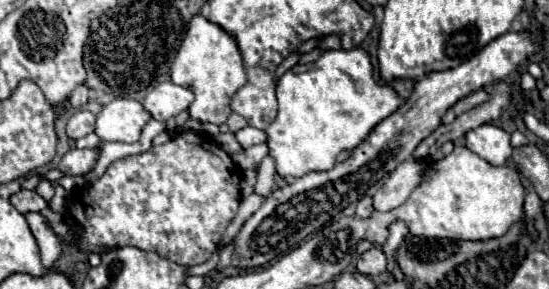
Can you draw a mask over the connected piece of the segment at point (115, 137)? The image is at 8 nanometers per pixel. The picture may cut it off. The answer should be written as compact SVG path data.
M117 98L97 114L95 134L103 142L137 142L151 116L135 100Z

